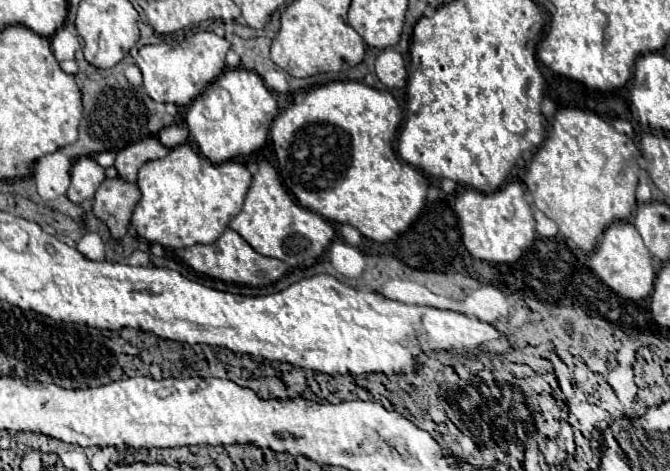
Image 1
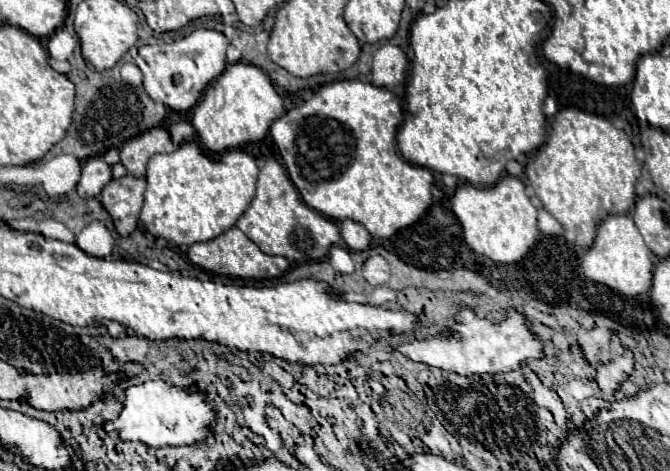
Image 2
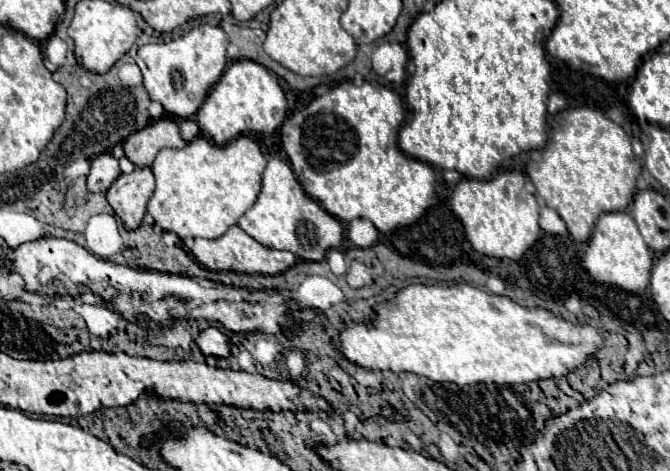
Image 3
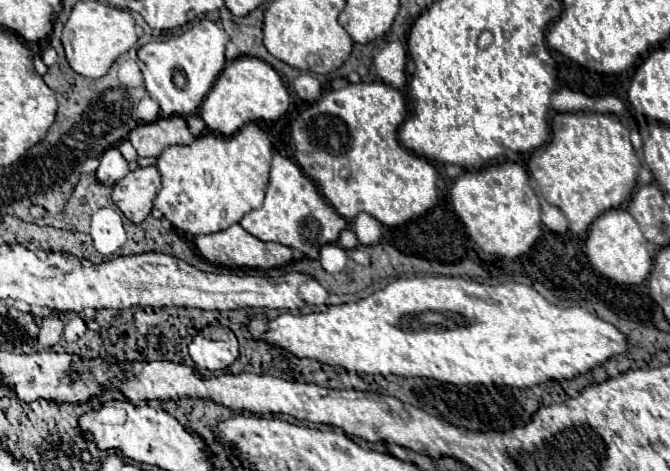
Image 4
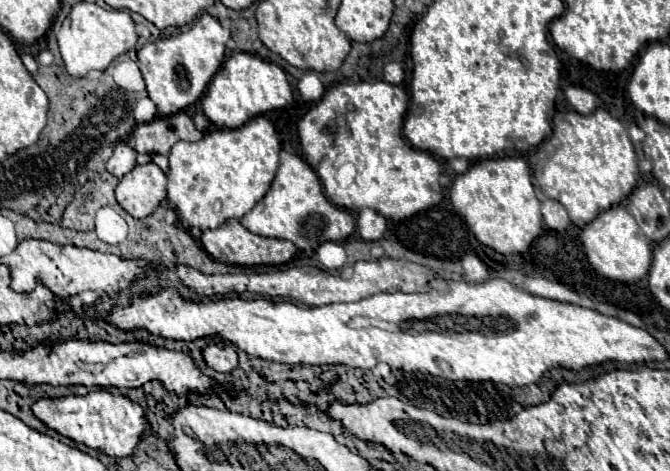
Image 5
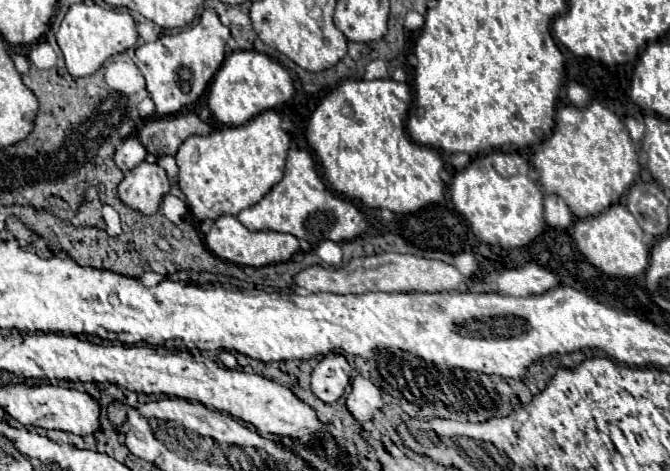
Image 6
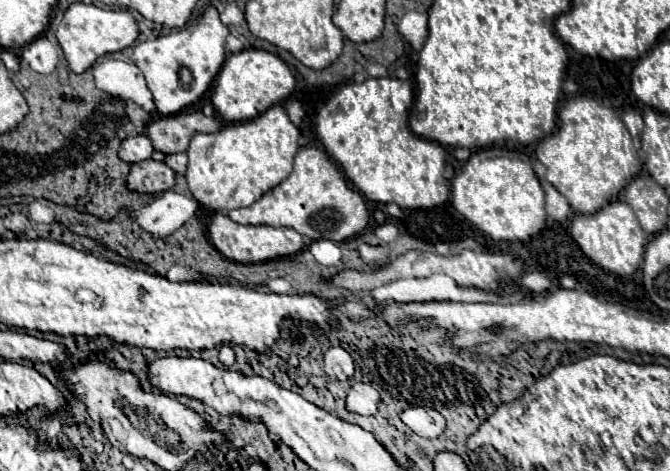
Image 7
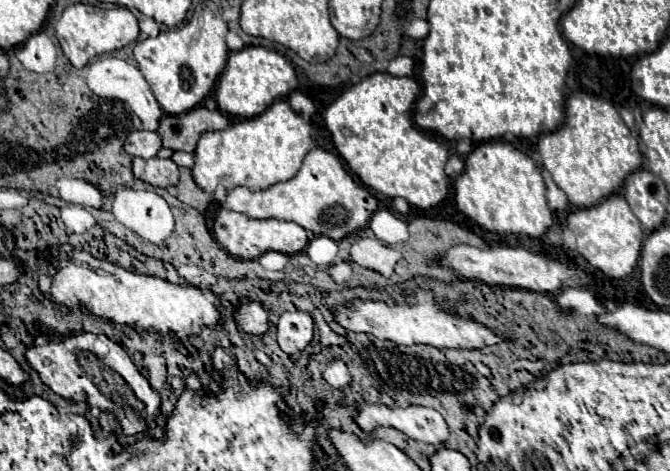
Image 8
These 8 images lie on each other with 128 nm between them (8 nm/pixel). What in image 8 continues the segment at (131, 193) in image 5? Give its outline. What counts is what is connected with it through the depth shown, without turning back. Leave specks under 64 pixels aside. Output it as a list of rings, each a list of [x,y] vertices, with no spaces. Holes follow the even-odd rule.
[[[134,158],[134,176],[152,186],[168,188],[178,184],[178,166],[172,158]]]

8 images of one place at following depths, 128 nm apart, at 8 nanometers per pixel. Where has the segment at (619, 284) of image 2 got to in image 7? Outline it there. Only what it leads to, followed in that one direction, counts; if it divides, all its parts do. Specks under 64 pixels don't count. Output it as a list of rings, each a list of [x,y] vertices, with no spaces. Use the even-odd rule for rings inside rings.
[[[622,200],[610,202],[594,214],[576,214],[570,224],[570,236],[594,264],[618,276],[630,276],[642,266],[644,248],[648,242],[648,236],[640,228],[632,208]]]

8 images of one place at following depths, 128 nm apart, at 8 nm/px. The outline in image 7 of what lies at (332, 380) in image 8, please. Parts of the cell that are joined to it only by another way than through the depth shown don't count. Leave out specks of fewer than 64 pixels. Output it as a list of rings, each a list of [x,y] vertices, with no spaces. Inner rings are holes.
[[[330,348],[326,352],[326,360],[328,360],[328,376],[334,376],[338,380],[346,380],[352,376],[354,366],[352,366],[352,358],[342,352],[342,348]]]

